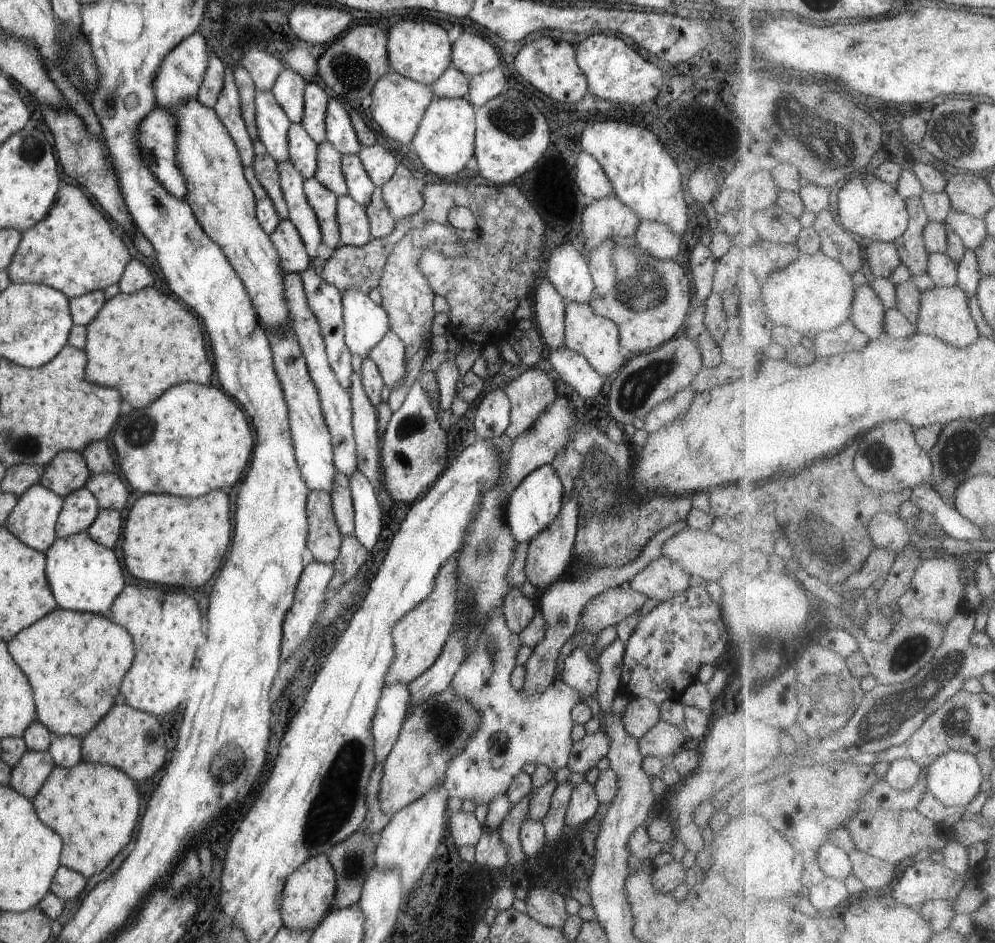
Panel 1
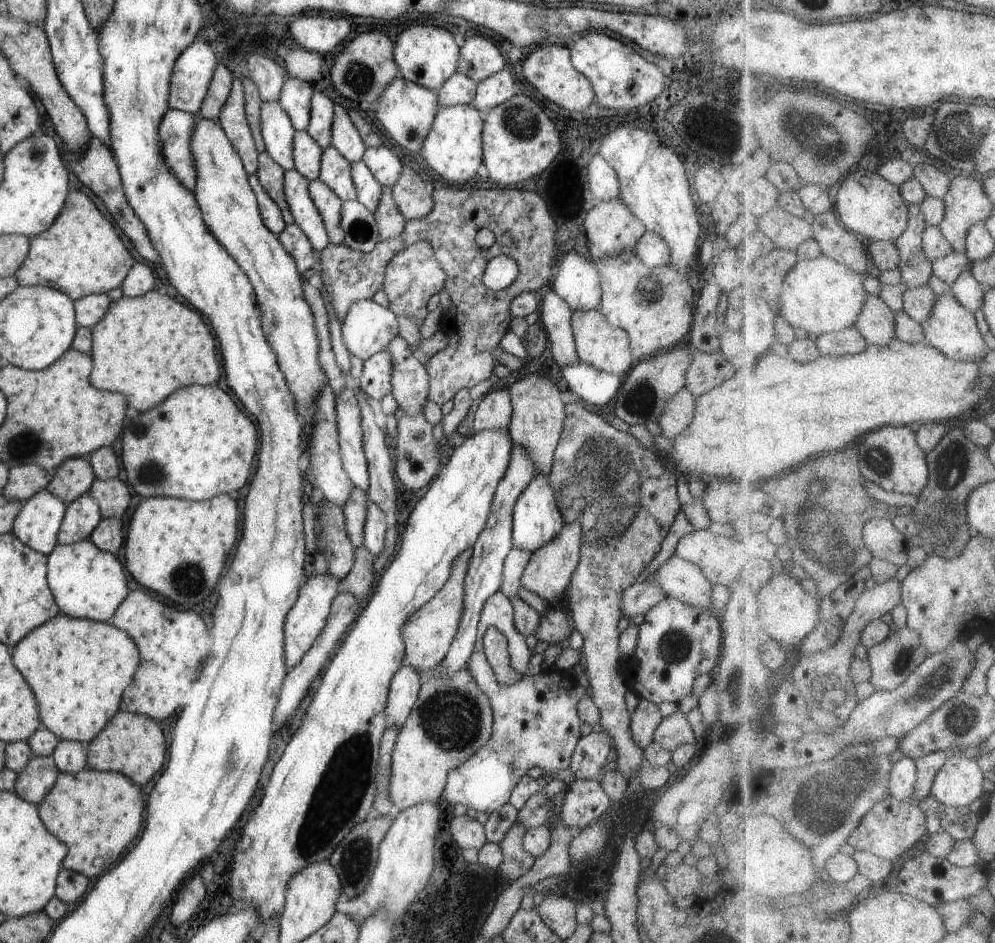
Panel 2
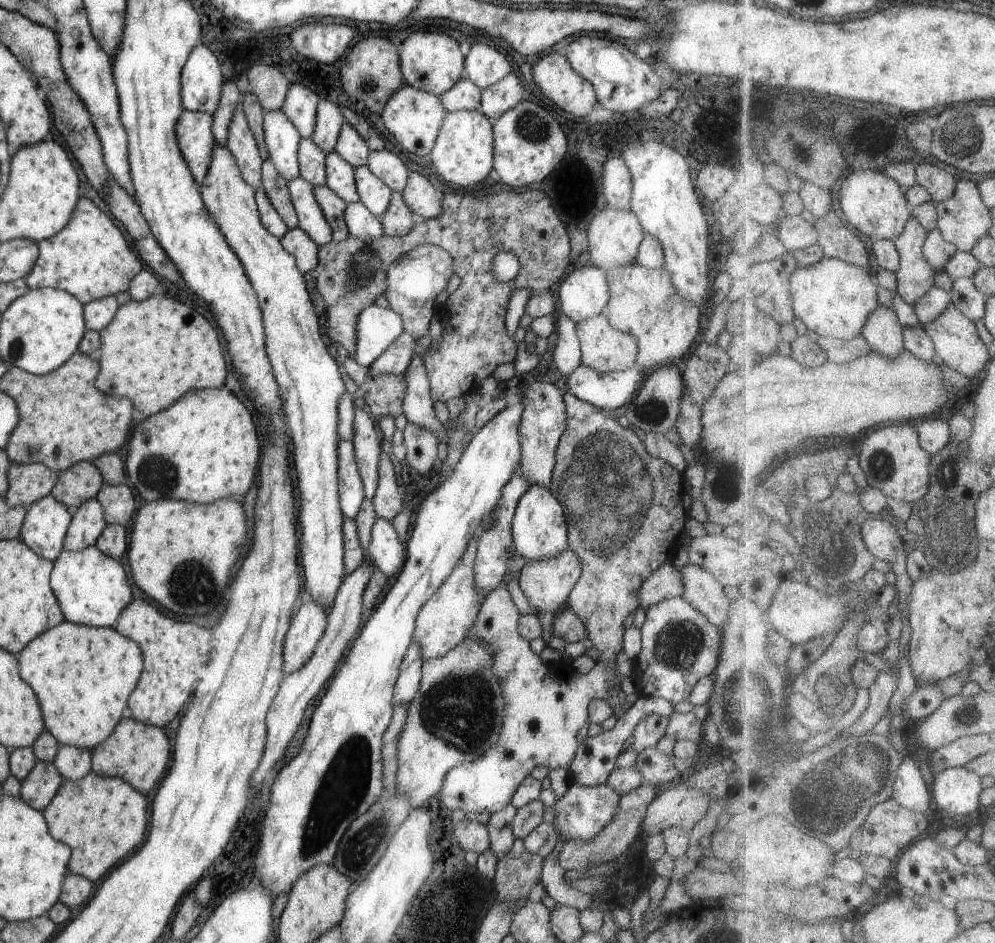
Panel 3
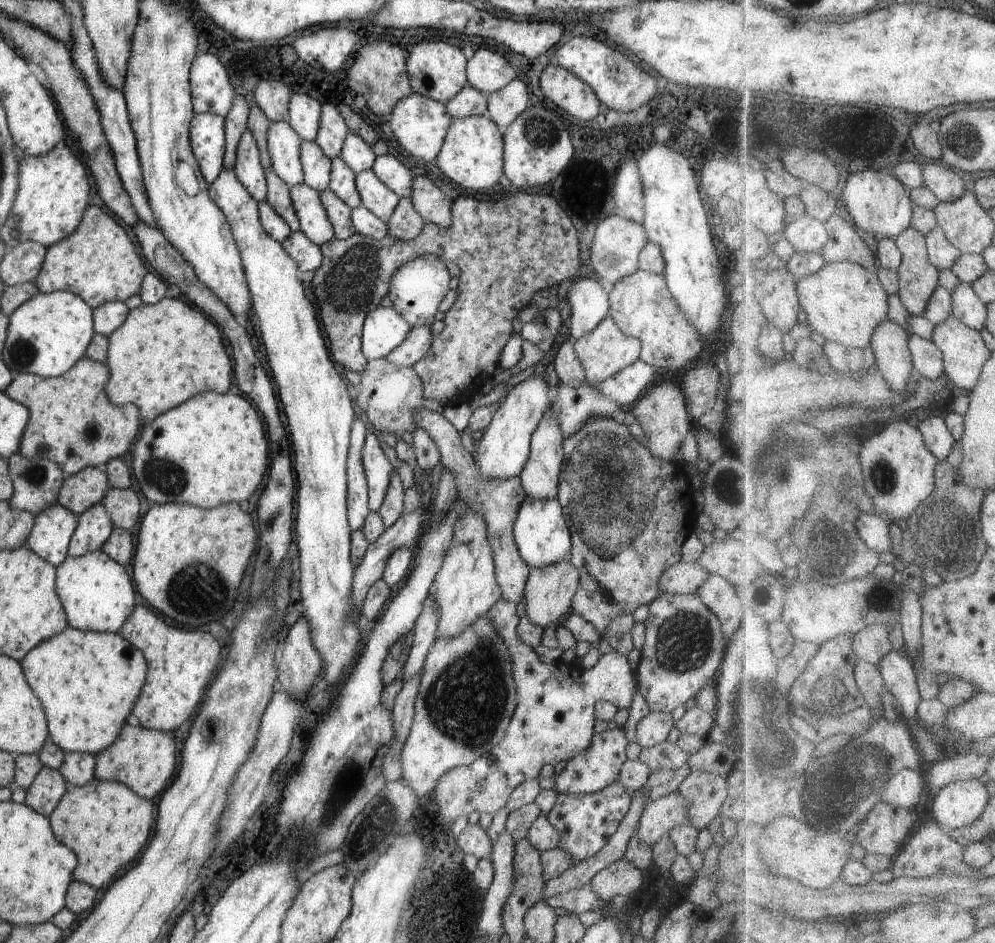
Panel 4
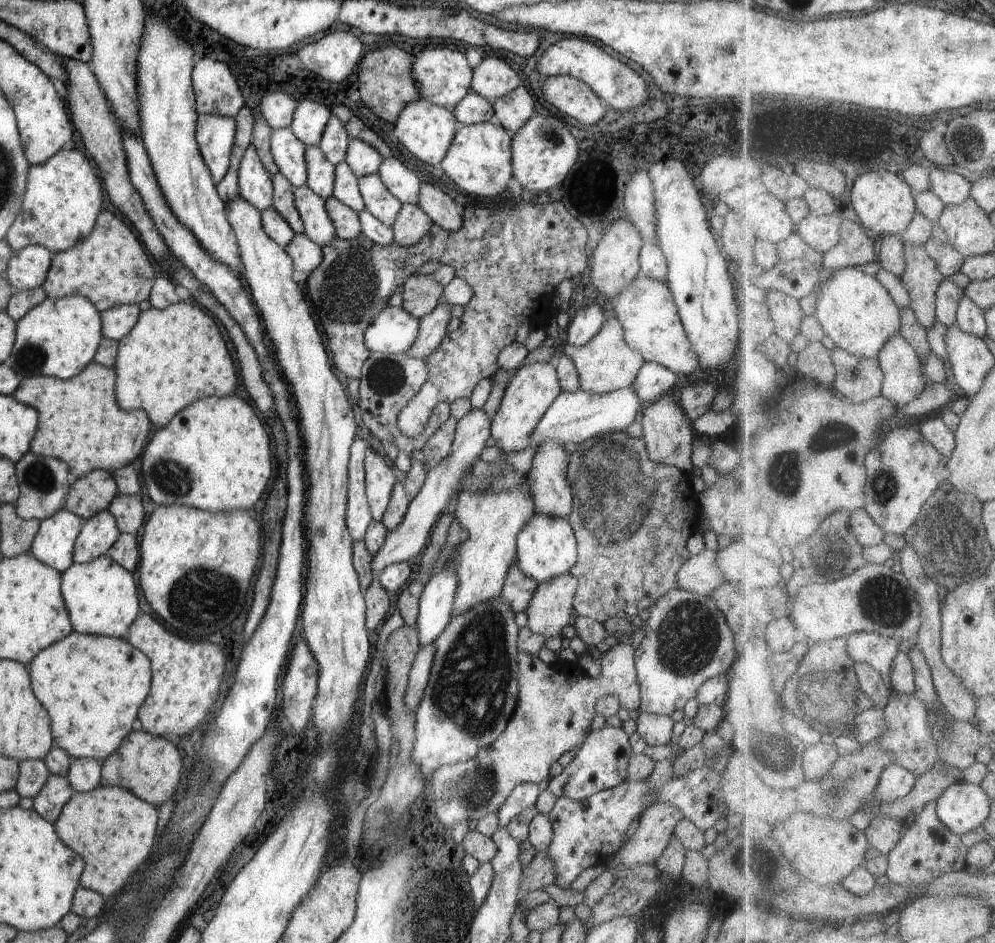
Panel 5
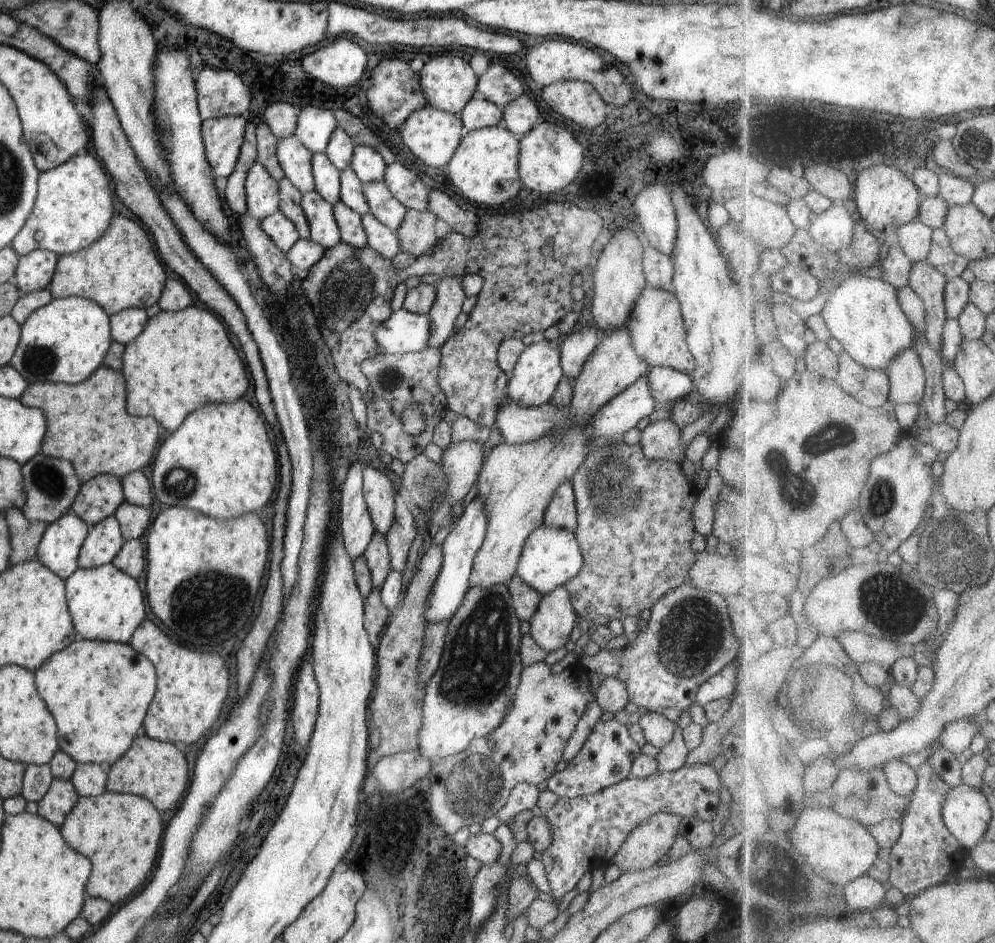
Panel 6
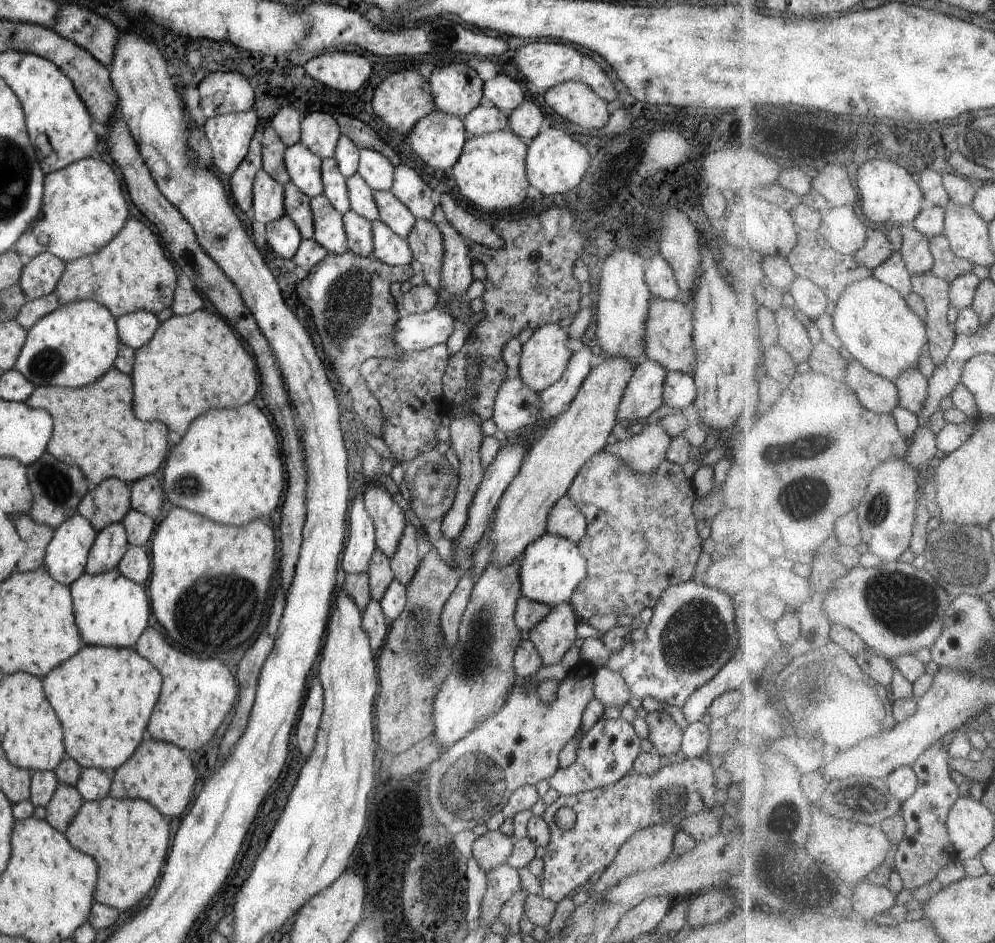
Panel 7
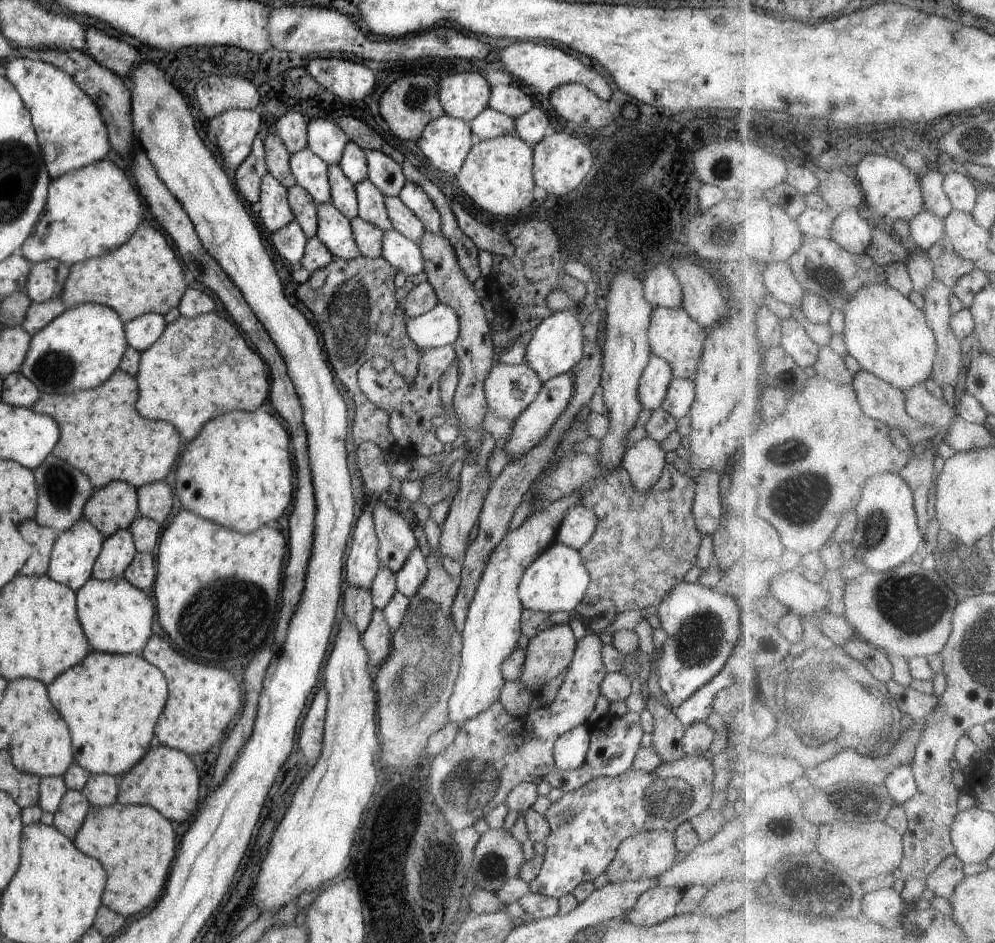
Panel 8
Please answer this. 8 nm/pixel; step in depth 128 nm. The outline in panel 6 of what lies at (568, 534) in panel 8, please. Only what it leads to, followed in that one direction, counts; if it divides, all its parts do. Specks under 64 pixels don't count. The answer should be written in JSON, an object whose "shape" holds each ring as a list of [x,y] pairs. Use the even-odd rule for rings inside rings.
{"shape":[[[562,481],[547,504],[544,516],[544,524],[559,529],[576,531],[578,528],[577,510],[575,507],[573,482]]]}

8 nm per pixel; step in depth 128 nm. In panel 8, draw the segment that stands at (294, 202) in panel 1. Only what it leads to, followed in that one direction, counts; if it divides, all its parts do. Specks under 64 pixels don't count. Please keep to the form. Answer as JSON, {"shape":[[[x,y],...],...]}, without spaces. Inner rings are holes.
{"shape":[[[331,202],[317,205],[318,224],[315,236],[333,254],[344,260],[360,255],[347,219]]]}

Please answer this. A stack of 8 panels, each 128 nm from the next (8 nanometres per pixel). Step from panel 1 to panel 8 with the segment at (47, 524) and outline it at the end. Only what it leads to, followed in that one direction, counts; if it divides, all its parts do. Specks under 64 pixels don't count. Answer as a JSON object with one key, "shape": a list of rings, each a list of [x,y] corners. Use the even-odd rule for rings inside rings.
{"shape":[[[80,520],[72,525],[67,531],[59,533],[50,553],[47,575],[60,584],[65,584],[73,591],[77,591],[90,577],[92,577],[93,566],[103,540],[101,532],[88,520]]]}

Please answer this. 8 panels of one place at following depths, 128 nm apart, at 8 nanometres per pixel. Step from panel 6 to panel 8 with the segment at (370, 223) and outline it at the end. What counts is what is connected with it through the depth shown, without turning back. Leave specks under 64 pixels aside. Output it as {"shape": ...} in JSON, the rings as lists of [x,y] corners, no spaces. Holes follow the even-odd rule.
{"shape":[[[394,229],[383,231],[381,256],[406,277],[418,274],[424,268],[419,244]]]}

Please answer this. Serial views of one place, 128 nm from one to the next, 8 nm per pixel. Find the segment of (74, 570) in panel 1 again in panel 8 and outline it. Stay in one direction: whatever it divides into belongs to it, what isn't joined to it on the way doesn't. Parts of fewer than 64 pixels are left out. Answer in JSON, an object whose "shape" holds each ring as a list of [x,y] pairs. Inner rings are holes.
{"shape":[[[123,576],[108,580],[90,577],[77,591],[78,622],[92,651],[123,655],[140,654],[152,634],[154,602],[148,592],[136,588]]]}

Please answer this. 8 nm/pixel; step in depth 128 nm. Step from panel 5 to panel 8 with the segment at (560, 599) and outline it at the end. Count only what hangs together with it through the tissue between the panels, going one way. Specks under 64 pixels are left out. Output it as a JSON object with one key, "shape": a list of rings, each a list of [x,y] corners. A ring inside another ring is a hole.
{"shape":[[[569,622],[542,629],[529,638],[520,680],[533,692],[533,698],[540,694],[543,684],[568,668],[576,648]]]}

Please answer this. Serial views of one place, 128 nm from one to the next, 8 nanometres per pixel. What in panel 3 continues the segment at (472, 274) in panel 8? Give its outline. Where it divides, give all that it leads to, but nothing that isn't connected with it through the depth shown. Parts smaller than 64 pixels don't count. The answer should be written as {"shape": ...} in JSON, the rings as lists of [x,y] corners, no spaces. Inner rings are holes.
{"shape":[[[404,332],[394,340],[393,344],[372,364],[368,367],[368,374],[378,376],[378,374],[405,374],[412,362],[414,349],[416,349],[417,341]]]}

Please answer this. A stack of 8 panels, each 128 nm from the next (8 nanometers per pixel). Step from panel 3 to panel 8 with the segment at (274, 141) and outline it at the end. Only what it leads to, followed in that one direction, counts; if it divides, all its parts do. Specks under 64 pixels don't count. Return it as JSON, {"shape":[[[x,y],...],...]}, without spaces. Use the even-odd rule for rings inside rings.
{"shape":[[[306,146],[290,155],[289,167],[297,184],[310,194],[316,204],[331,202],[329,164]]]}

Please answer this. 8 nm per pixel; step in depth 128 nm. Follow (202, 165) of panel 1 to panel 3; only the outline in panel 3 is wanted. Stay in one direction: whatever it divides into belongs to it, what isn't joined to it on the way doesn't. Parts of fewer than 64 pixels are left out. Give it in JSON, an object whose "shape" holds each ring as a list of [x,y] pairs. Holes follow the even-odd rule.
{"shape":[[[214,144],[212,162],[199,190],[204,206],[238,256],[262,310],[265,352],[284,400],[287,432],[294,443],[306,595],[329,611],[338,596],[338,588],[347,577],[342,530],[344,512],[338,498],[338,404],[347,391],[338,365],[322,340],[319,315],[308,294],[304,276],[280,240],[262,225],[255,190],[242,178],[238,164],[226,146]]]}

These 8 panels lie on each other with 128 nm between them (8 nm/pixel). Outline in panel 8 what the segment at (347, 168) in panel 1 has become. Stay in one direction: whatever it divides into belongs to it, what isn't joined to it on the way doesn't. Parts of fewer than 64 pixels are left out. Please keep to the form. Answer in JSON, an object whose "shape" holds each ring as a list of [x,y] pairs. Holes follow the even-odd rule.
{"shape":[[[385,196],[384,200],[391,228],[419,244],[426,231],[424,223],[397,196]]]}

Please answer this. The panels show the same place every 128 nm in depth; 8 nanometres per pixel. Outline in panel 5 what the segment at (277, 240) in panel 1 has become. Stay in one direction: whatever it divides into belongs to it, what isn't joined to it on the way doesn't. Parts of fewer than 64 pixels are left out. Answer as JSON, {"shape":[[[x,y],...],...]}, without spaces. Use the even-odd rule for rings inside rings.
{"shape":[[[303,232],[295,234],[284,250],[293,260],[293,269],[311,273],[323,259],[321,246],[312,242]]]}

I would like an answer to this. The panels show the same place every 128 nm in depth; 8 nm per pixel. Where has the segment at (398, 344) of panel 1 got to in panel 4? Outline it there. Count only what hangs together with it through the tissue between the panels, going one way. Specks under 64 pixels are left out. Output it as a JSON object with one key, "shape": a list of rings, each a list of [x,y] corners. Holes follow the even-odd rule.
{"shape":[[[418,408],[414,412],[414,422],[421,430],[426,430],[428,436],[434,440],[441,453],[441,462],[445,468],[448,468],[454,474],[456,488],[460,500],[469,506],[474,512],[478,512],[486,526],[488,526],[488,540],[494,550],[494,562],[496,562],[496,581],[500,586],[502,598],[513,602],[515,605],[520,604],[524,598],[526,580],[530,574],[530,566],[522,561],[518,555],[518,550],[514,541],[513,526],[516,516],[522,502],[526,500],[527,495],[522,489],[520,476],[512,476],[508,480],[486,480],[486,476],[480,474],[476,460],[472,461],[471,453],[466,451],[462,445],[461,438],[458,437],[460,432],[452,426],[443,416],[442,412],[432,412],[426,408]]]}

